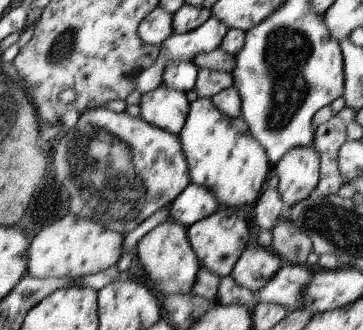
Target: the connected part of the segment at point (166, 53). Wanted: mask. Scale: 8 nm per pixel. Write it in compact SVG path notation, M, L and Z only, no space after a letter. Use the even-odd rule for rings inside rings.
M211 16L198 28L184 34L174 34L160 45L160 55L165 62L192 61L198 54L216 50L222 44L229 28L218 18Z

